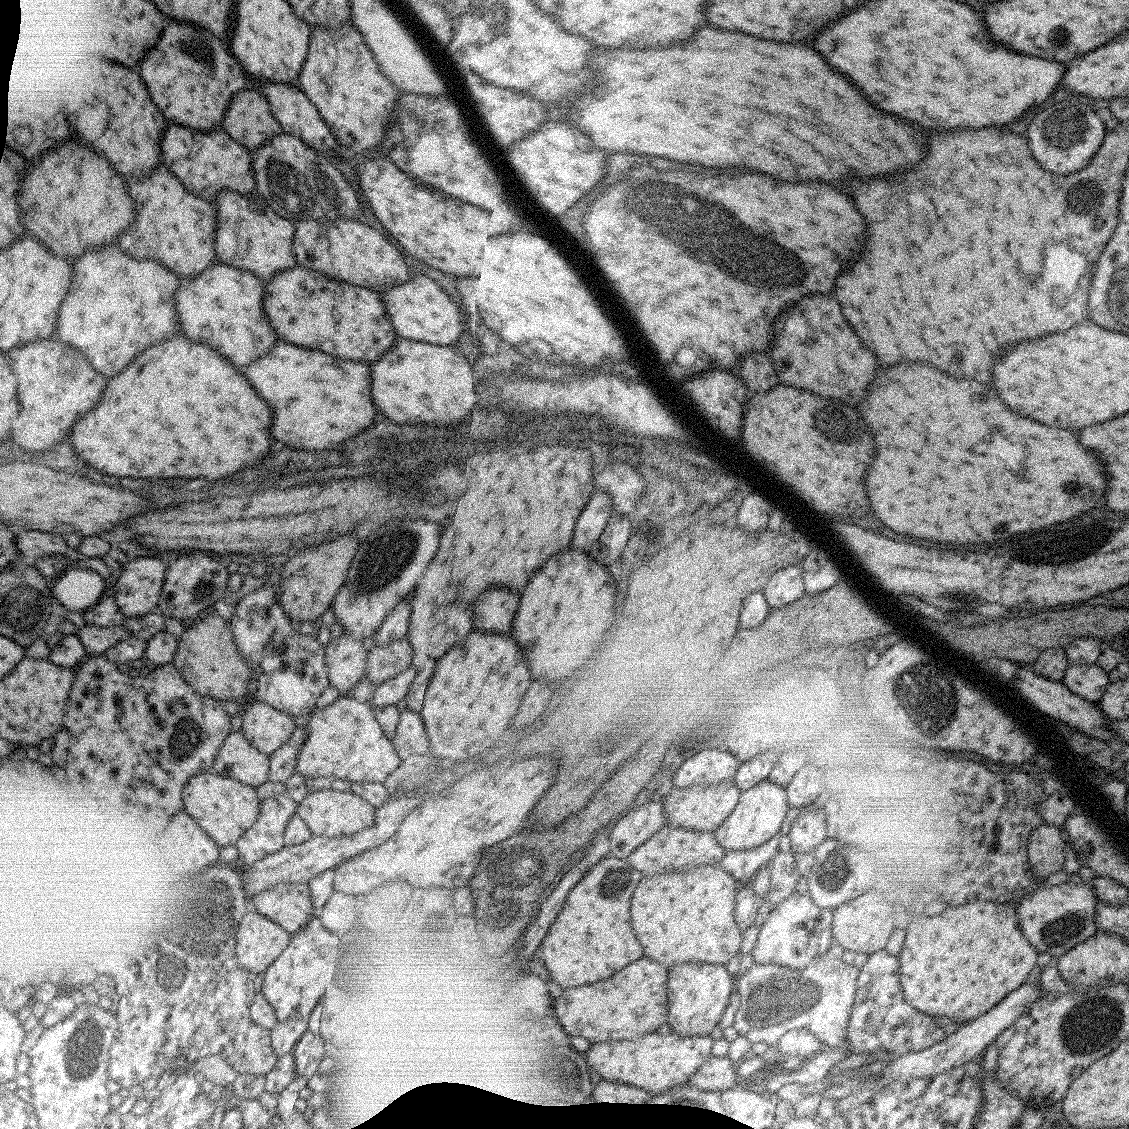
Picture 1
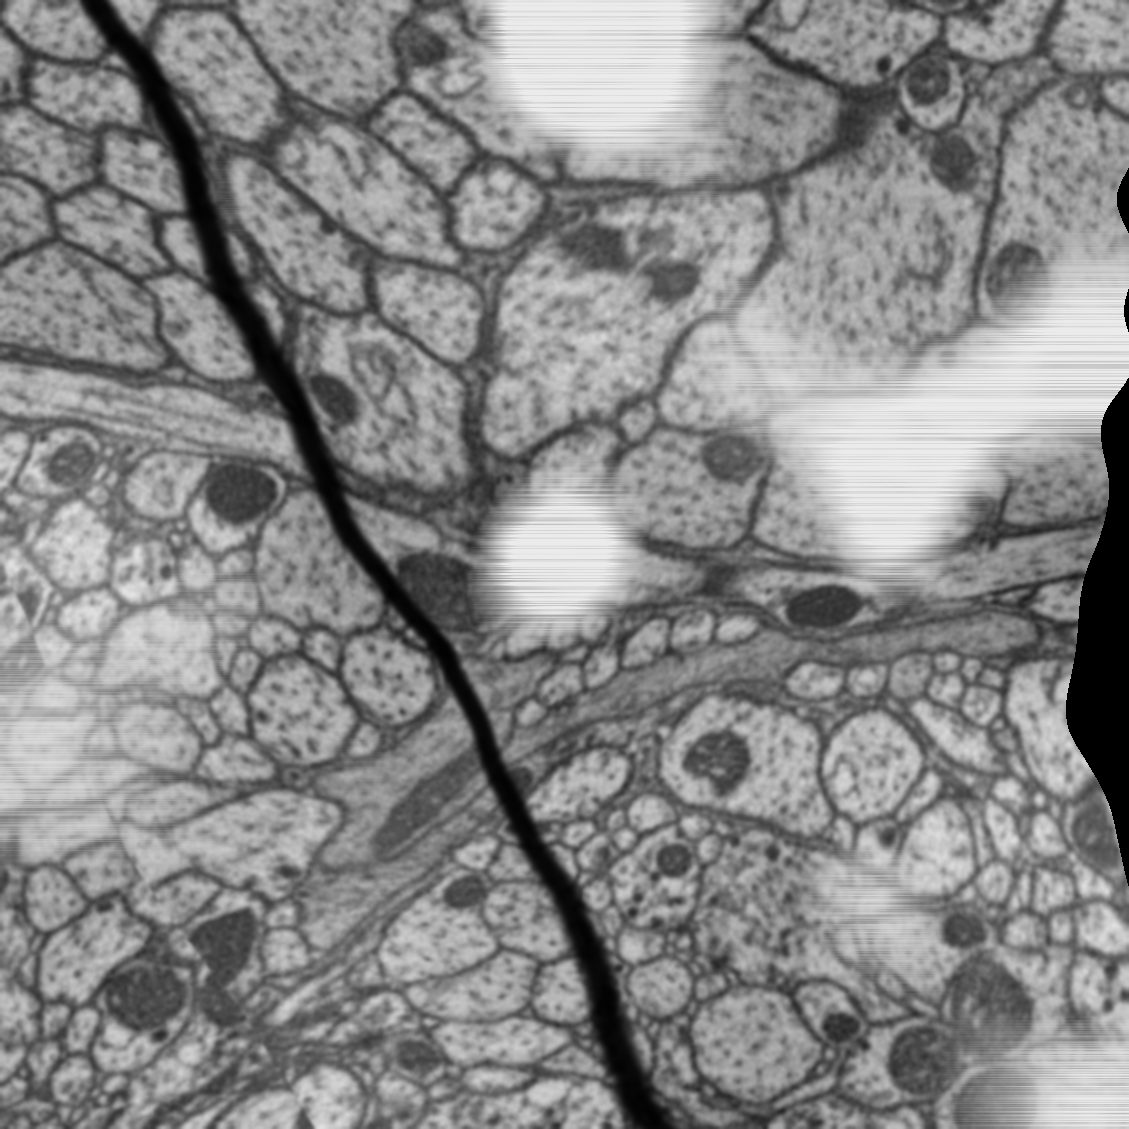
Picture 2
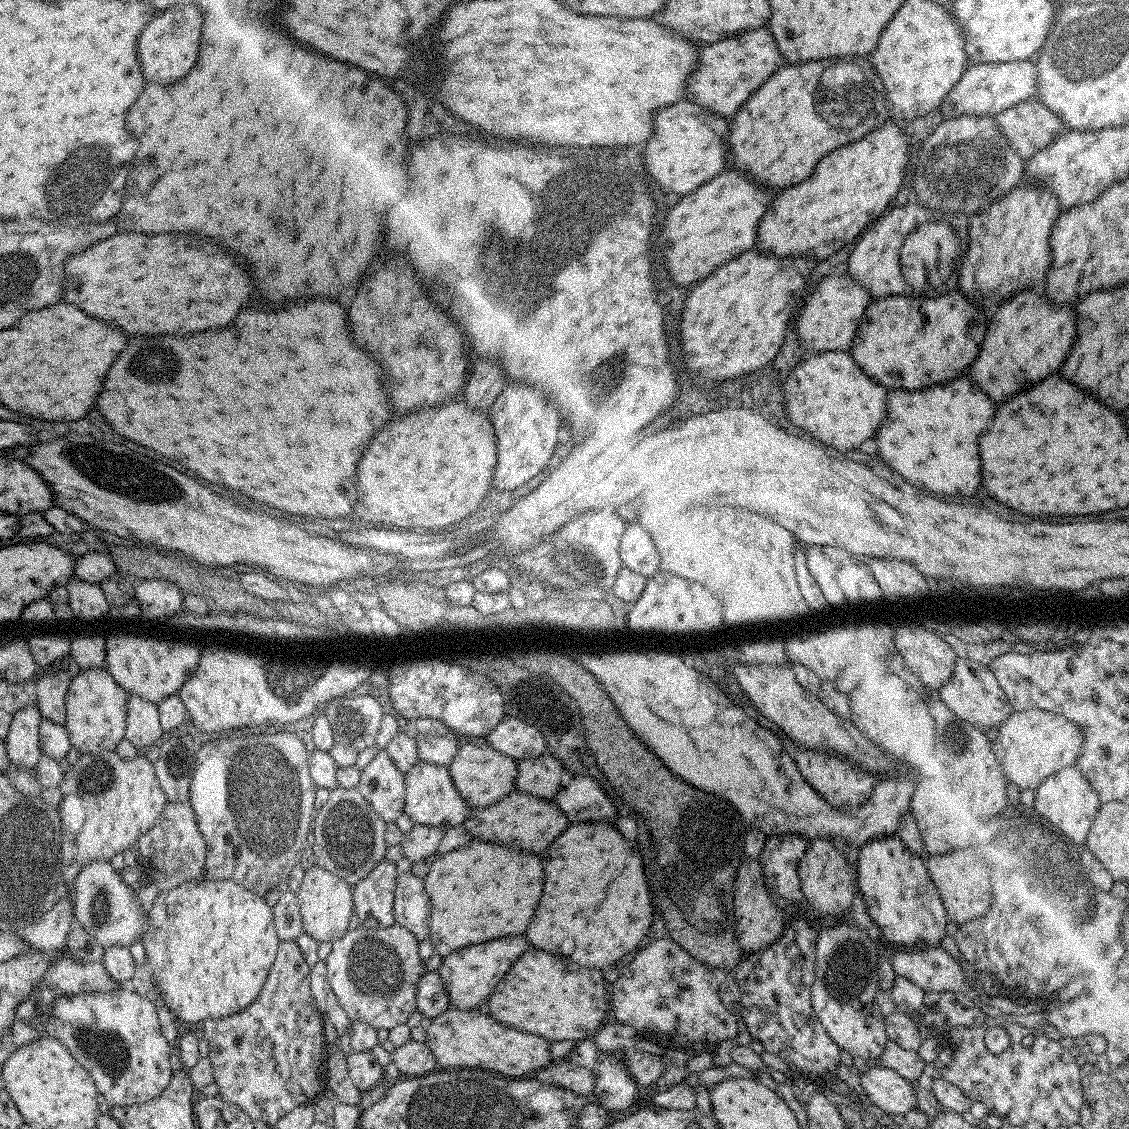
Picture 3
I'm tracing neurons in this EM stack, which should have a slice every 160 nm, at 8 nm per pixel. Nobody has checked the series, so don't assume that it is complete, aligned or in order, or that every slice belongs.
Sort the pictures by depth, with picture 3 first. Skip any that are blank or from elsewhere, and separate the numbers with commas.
3, 1, 2

